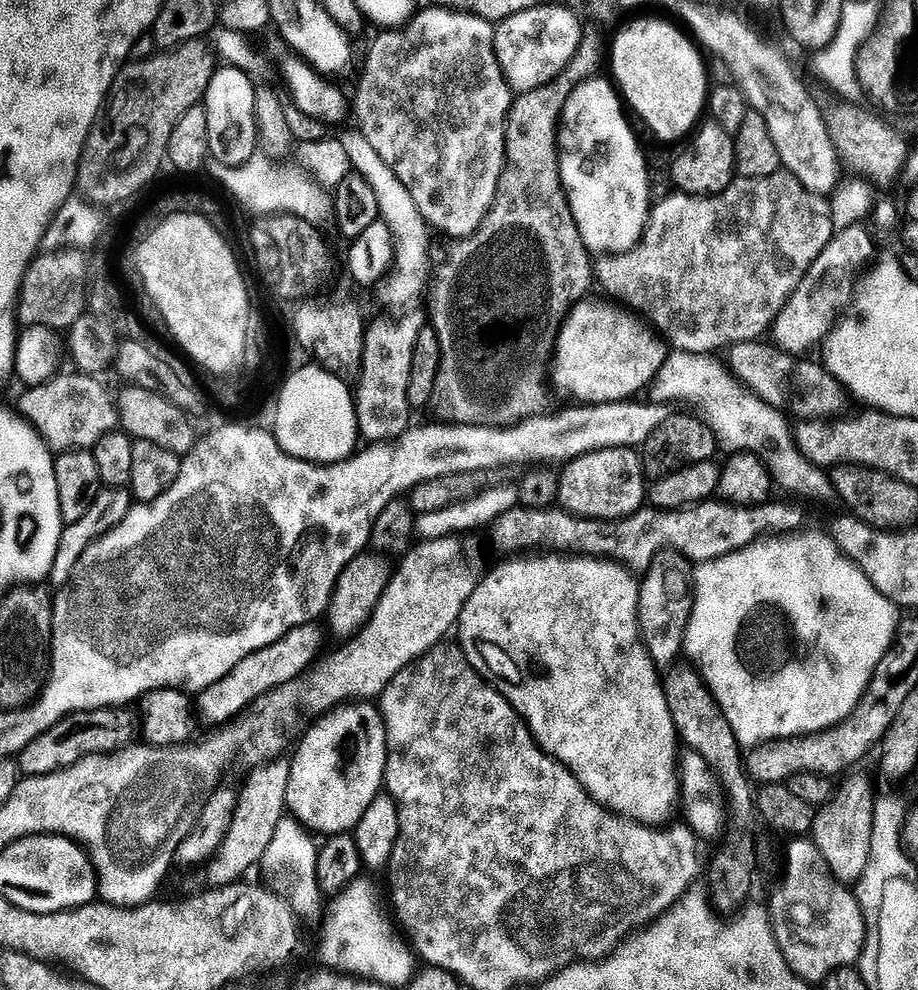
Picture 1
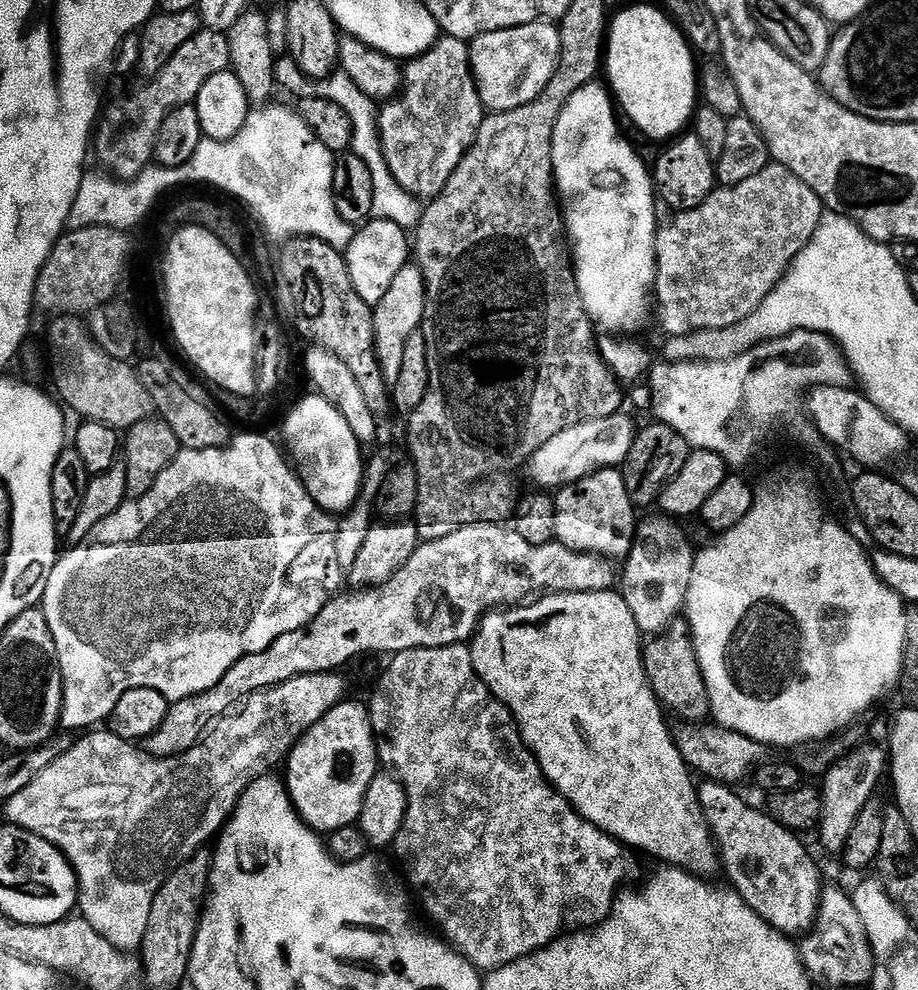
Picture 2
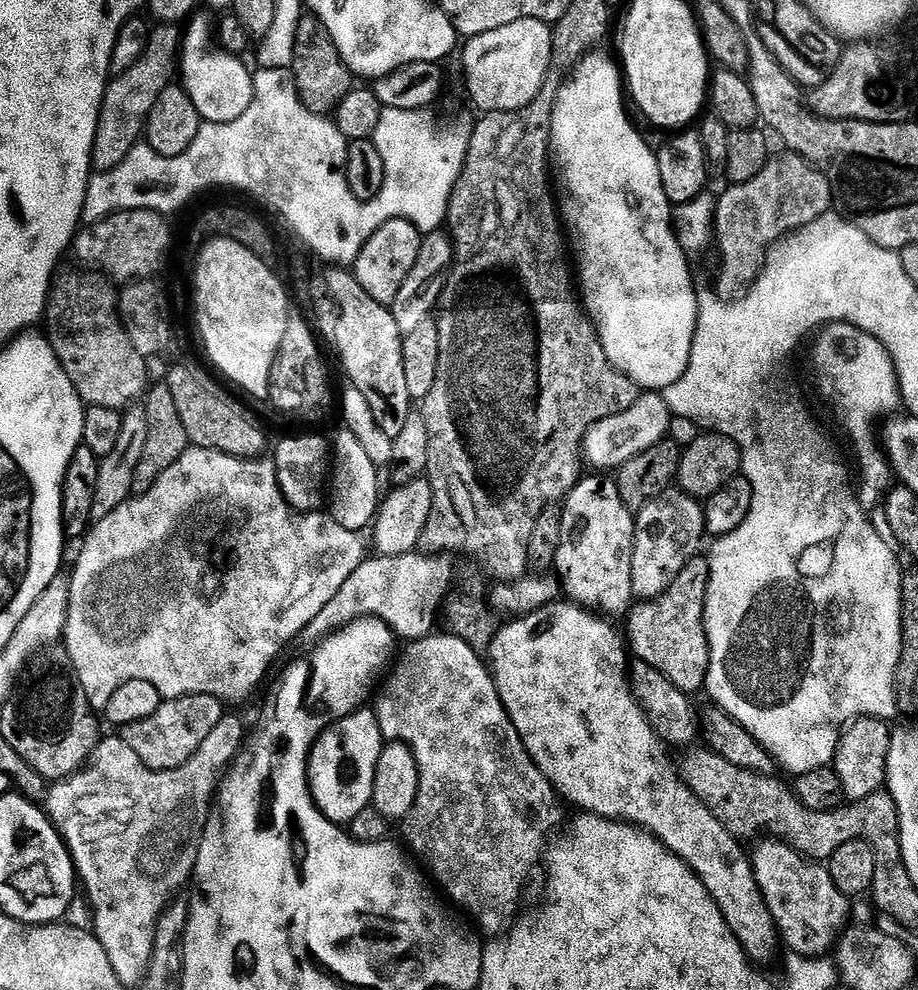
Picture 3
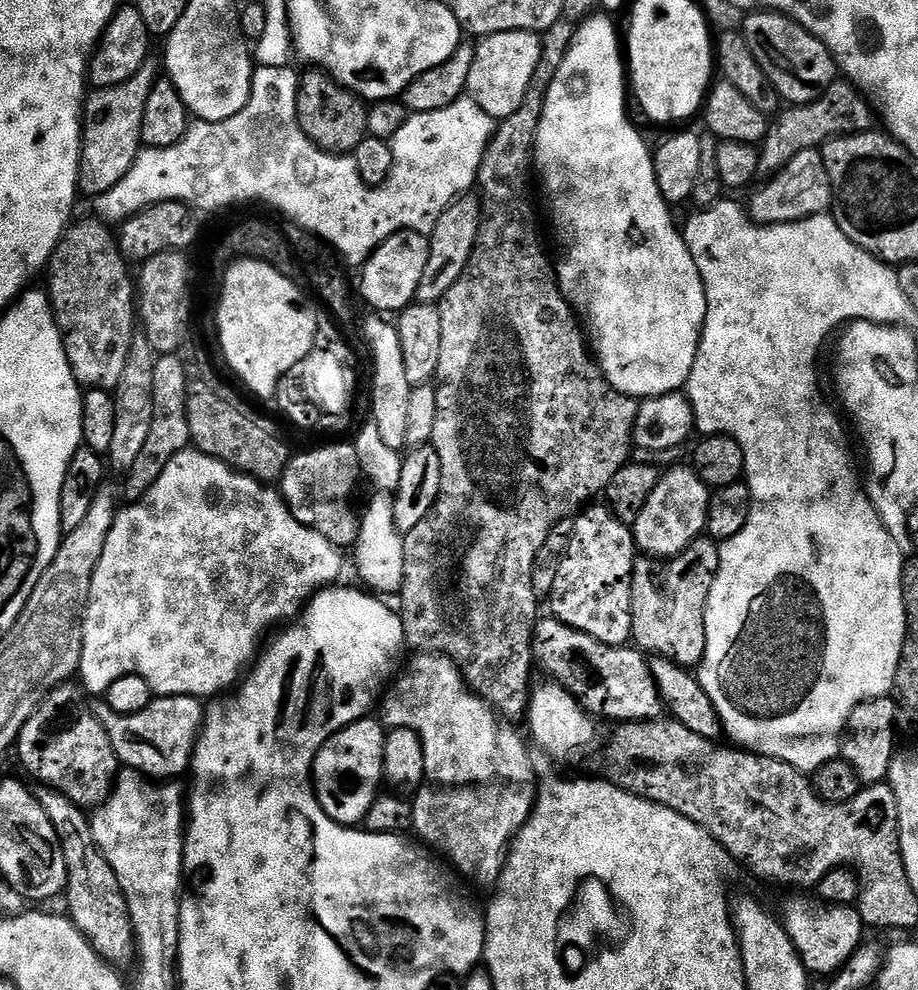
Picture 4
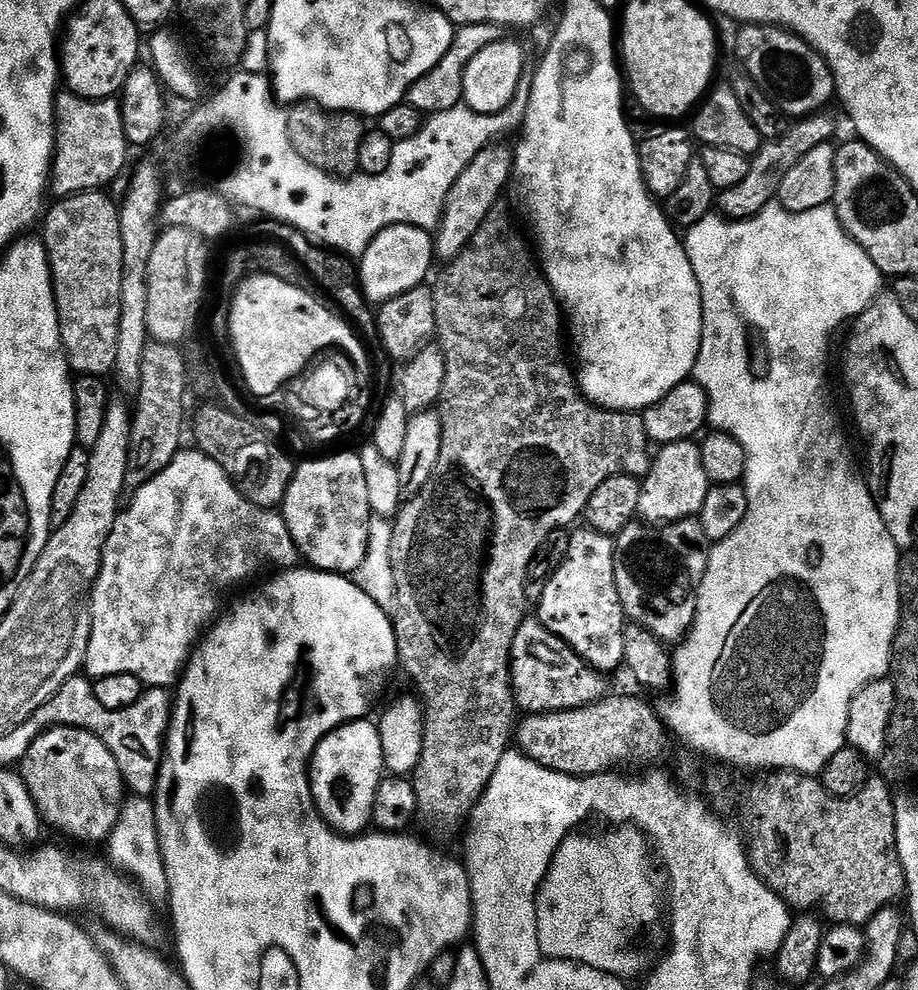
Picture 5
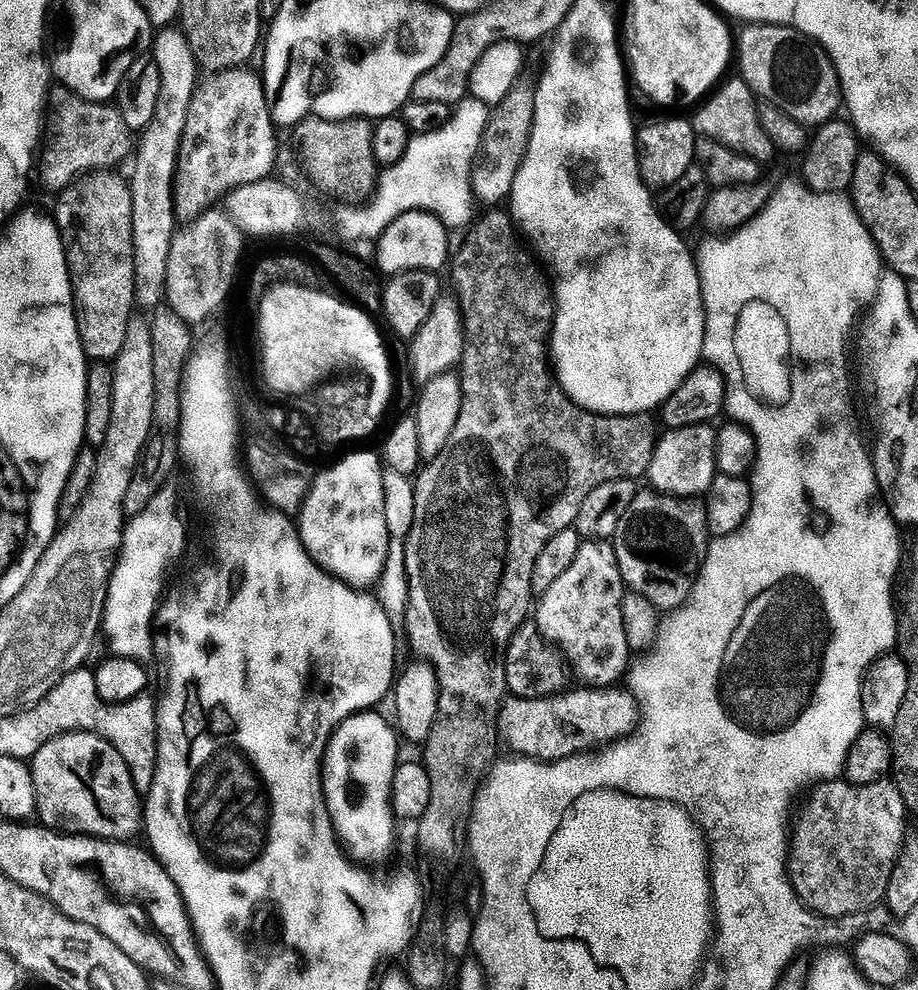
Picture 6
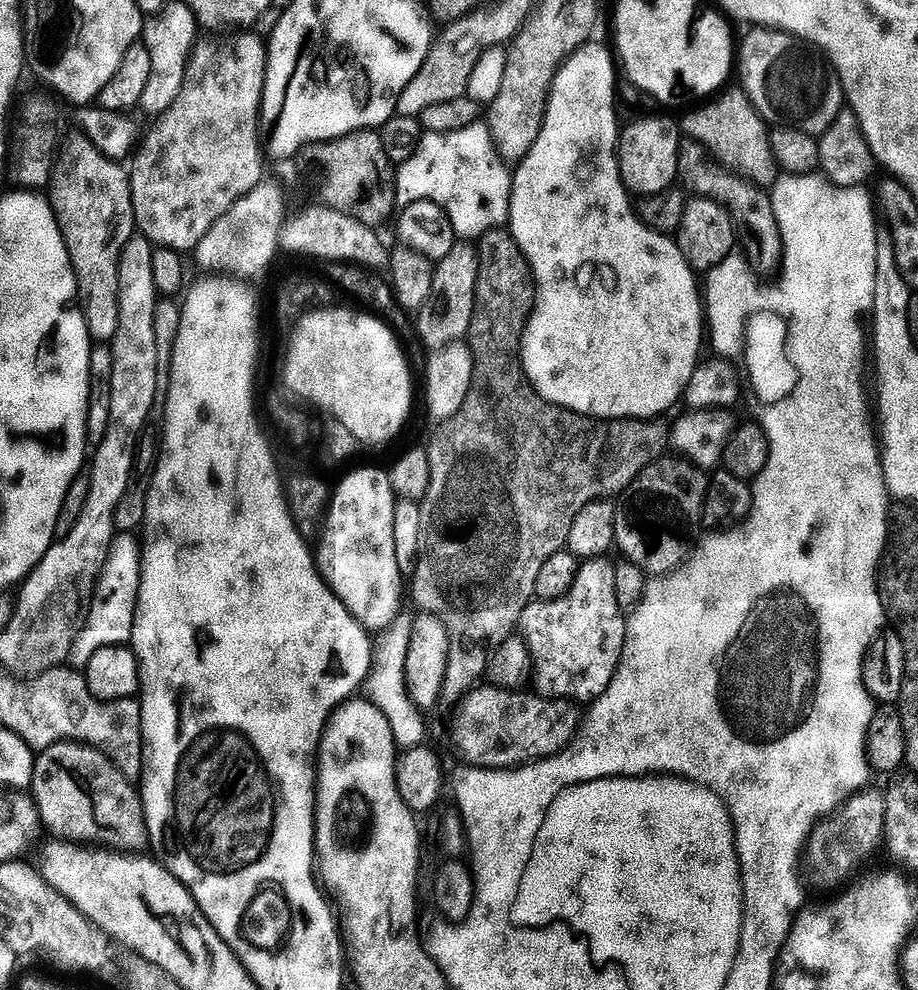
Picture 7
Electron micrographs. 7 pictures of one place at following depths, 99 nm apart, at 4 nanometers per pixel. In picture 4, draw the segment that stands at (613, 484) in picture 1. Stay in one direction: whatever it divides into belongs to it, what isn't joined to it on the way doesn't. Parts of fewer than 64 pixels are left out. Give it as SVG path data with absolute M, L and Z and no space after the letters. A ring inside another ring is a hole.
M611 508L583 509L572 520L568 551L560 561L550 593L551 615L575 631L610 647L632 640L631 580L638 549L633 529L620 521Z

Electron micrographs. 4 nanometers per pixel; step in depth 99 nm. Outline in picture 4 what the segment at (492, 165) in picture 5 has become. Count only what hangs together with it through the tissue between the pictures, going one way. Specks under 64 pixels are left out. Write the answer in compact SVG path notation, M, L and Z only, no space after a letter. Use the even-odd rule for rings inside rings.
M464 194L453 200L433 226L428 241L430 258L426 262L426 274L422 274L422 282L416 291L416 300L419 303L436 304L439 302L446 294L446 290L450 290L450 286L454 286L454 282L462 274L462 270L466 270L478 234L482 231L480 227L482 204L475 195L473 196Z

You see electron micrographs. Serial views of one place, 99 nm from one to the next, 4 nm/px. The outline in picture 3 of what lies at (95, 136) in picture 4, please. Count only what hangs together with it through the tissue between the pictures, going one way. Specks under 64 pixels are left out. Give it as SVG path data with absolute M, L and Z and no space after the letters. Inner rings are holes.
M157 23L148 33L146 50L142 50L142 58L138 58L138 62L134 62L134 66L130 66L130 70L113 75L109 79L100 103L96 137L92 143L92 166L97 173L109 172L114 166L118 166L122 162L122 158L126 158L126 154L130 154L130 150L141 143L140 131L145 131L150 110L154 106L154 102L158 102L158 94L173 83L172 72L174 76L178 68L178 51L181 46L182 32L177 25Z

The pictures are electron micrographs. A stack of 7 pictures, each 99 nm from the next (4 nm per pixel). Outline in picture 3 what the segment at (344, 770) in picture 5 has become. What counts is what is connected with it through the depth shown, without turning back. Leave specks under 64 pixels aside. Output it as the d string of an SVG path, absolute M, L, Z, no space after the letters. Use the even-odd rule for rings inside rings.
M372 710L351 712L318 737L308 759L308 785L314 802L327 820L348 826L354 818L358 818L358 814L362 814L362 810L369 808L374 774L385 743L384 733L380 731L380 724Z

